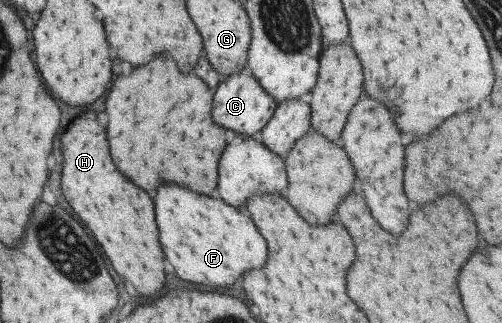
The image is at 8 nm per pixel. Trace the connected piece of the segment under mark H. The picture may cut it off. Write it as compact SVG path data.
M94 112L74 118L60 138L62 146L62 194L80 222L92 232L112 270L134 286L144 298L156 298L164 288L162 252L156 238L152 200L146 192L130 186L112 166L104 128L98 126Z

